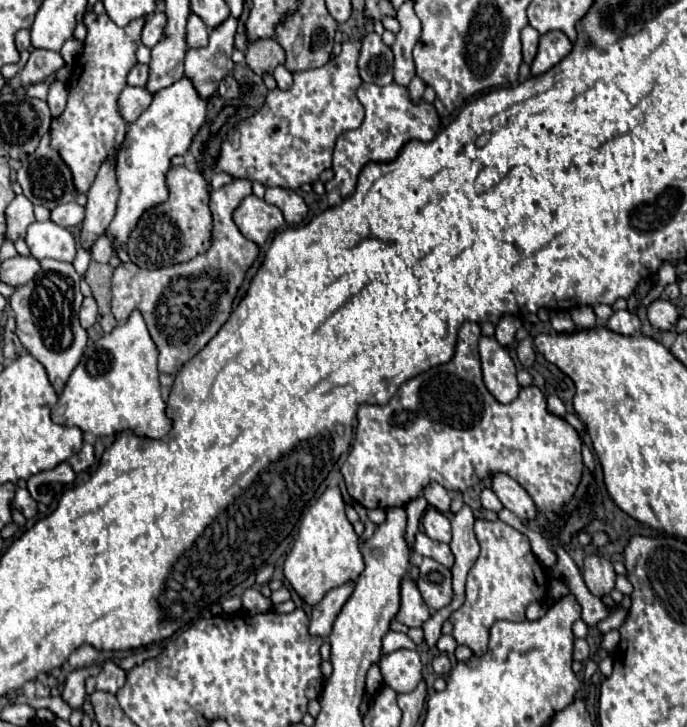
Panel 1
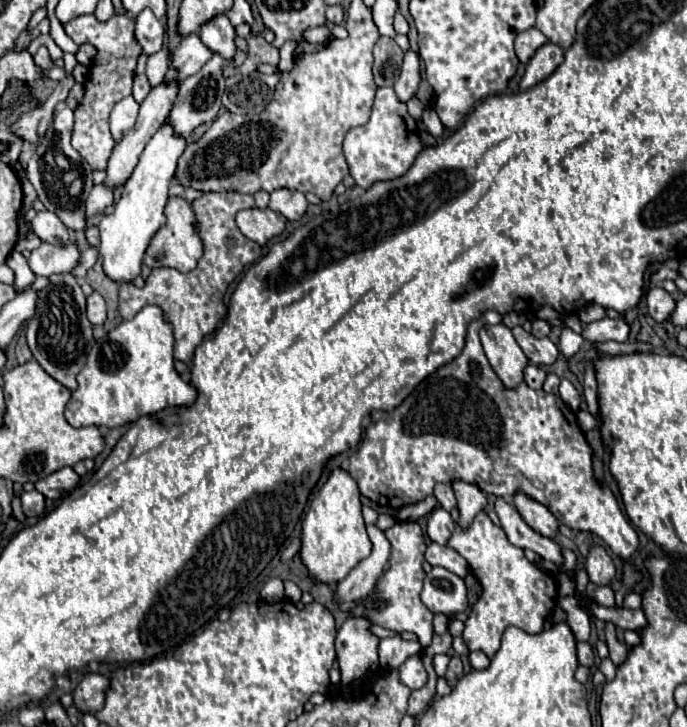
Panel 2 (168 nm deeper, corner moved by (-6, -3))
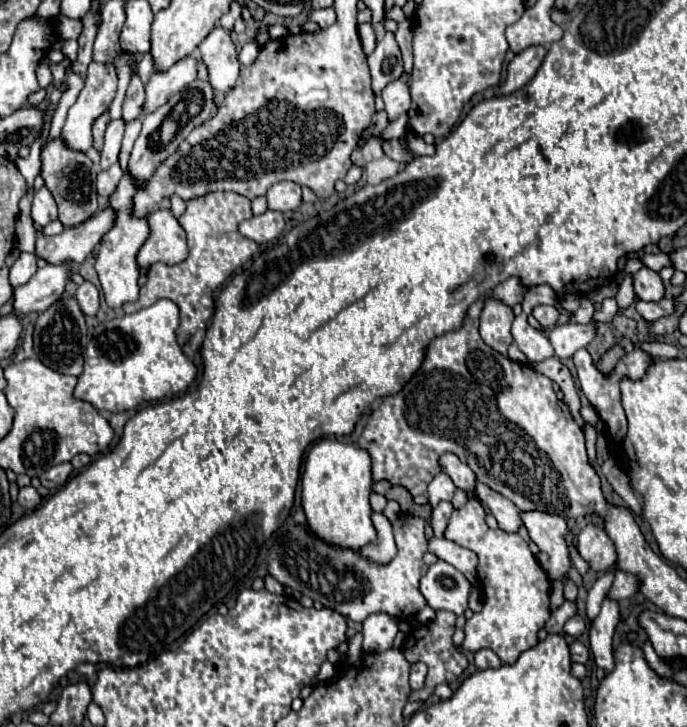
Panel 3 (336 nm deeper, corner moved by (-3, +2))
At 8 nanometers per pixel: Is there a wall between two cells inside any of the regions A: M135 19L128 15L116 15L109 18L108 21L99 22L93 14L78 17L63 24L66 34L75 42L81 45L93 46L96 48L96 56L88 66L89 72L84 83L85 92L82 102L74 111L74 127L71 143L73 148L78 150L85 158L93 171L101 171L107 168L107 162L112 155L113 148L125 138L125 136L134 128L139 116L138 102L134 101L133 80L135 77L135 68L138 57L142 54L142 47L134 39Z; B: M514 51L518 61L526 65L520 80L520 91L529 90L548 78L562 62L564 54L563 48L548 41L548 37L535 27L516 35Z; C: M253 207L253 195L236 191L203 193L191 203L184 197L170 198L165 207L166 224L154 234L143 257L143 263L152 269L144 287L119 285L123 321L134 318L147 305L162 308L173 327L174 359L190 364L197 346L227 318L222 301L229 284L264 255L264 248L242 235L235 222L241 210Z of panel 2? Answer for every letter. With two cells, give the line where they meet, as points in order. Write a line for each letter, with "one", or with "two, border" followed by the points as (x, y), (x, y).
A: two, border (131, 95), (122, 98), (109, 113), (109, 134), (116, 143)
B: two, border (549, 41), (543, 44), (529, 58), (526, 64)
C: two, border (191, 203), (202, 245), (195, 267), (184, 272), (165, 266), (152, 269)

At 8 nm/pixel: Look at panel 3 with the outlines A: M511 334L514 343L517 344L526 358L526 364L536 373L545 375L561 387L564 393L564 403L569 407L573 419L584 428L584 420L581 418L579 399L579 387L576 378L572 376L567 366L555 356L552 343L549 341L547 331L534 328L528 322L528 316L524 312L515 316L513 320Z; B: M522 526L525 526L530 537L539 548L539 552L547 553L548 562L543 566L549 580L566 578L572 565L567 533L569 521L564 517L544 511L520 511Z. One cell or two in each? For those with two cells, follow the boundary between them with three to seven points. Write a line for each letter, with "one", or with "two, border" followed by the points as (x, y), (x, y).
A: two, border (554, 356), (549, 356), (537, 362), (526, 362)
B: one

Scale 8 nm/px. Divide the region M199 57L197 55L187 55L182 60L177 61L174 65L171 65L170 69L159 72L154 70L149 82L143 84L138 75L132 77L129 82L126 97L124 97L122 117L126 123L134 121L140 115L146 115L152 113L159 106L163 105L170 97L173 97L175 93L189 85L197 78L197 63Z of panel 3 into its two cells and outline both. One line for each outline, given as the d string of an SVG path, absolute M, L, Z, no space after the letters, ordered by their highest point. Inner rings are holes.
M187 55L171 65L170 69L159 72L154 70L149 82L144 84L146 98L142 115L152 113L175 93L197 78L197 55Z
M135 75L132 77L131 82L129 82L126 97L124 97L122 117L126 123L129 124L129 122L142 115L145 98L144 84L139 76Z

